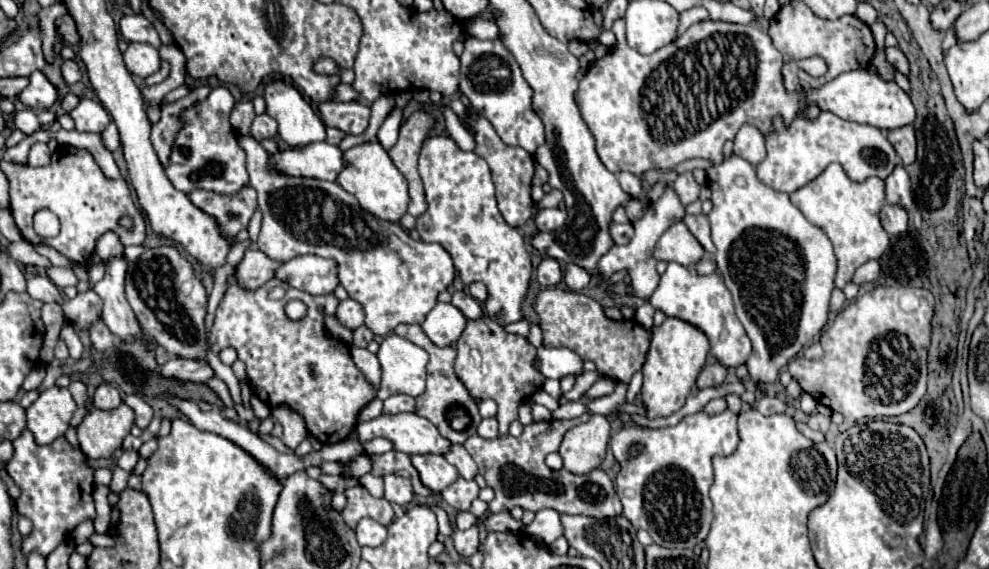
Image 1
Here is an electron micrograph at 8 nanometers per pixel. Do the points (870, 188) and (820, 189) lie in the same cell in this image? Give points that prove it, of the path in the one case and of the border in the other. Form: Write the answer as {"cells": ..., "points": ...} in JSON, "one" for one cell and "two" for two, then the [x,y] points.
{"cells":"one","points":[[845,189]]}

